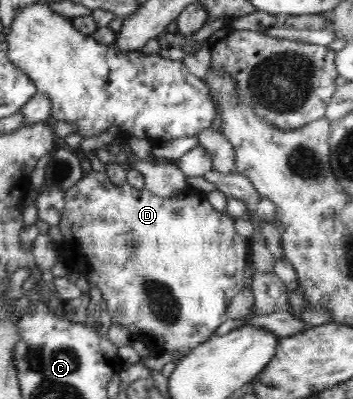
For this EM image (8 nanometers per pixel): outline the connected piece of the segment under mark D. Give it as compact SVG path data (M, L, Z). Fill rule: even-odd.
M92 170L90 173L84 172L83 179L75 187L71 187L65 192L64 210L58 223L61 232L65 231L65 235L71 233L73 239L77 239L79 253L81 253L79 269L77 271L81 271L85 275L89 284L101 290L102 298L105 299L106 310L111 315L112 323L125 327L130 333L132 342L141 341L153 354L160 352L176 353L174 357L175 362L187 355L191 349L195 349L198 345L205 343L213 336L217 327L229 319L227 309L231 305L231 299L245 287L243 274L245 273L245 268L249 266L249 240L235 231L233 218L225 212L223 214L223 212L215 210L213 206L209 209L209 217L199 215L200 207L197 205L197 202L200 199L203 200L203 205L207 203L205 201L206 195L202 195L201 198L196 194L161 198L161 196L149 192L146 188L143 190L134 189L128 183L116 187L106 173L97 173L97 171Z

